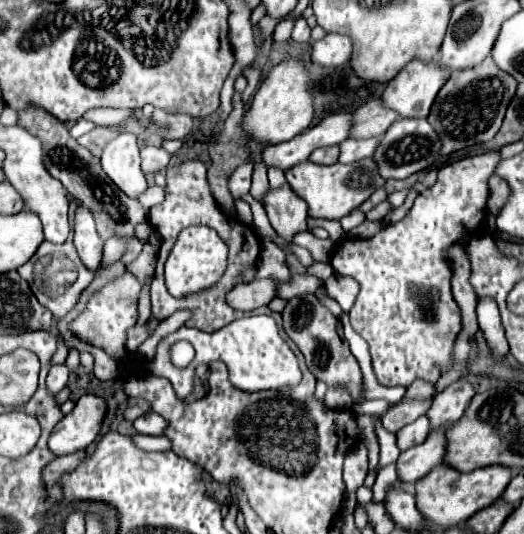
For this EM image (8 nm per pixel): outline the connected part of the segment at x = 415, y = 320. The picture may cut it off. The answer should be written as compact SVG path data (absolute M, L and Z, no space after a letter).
M496 151L482 153L476 157L466 157L456 163L450 163L438 171L436 183L422 191L412 209L398 223L382 227L374 239L344 239L336 245L336 251L330 259L334 273L348 275L360 285L360 293L356 303L350 309L350 323L354 331L366 339L372 355L372 367L380 385L408 387L414 379L426 379L436 383L440 375L452 363L452 351L456 339L462 331L462 315L460 307L452 297L450 279L452 279L452 263L446 257L446 251L464 237L474 237L484 231L486 219L486 203L488 203L488 179L494 173L500 157Z

